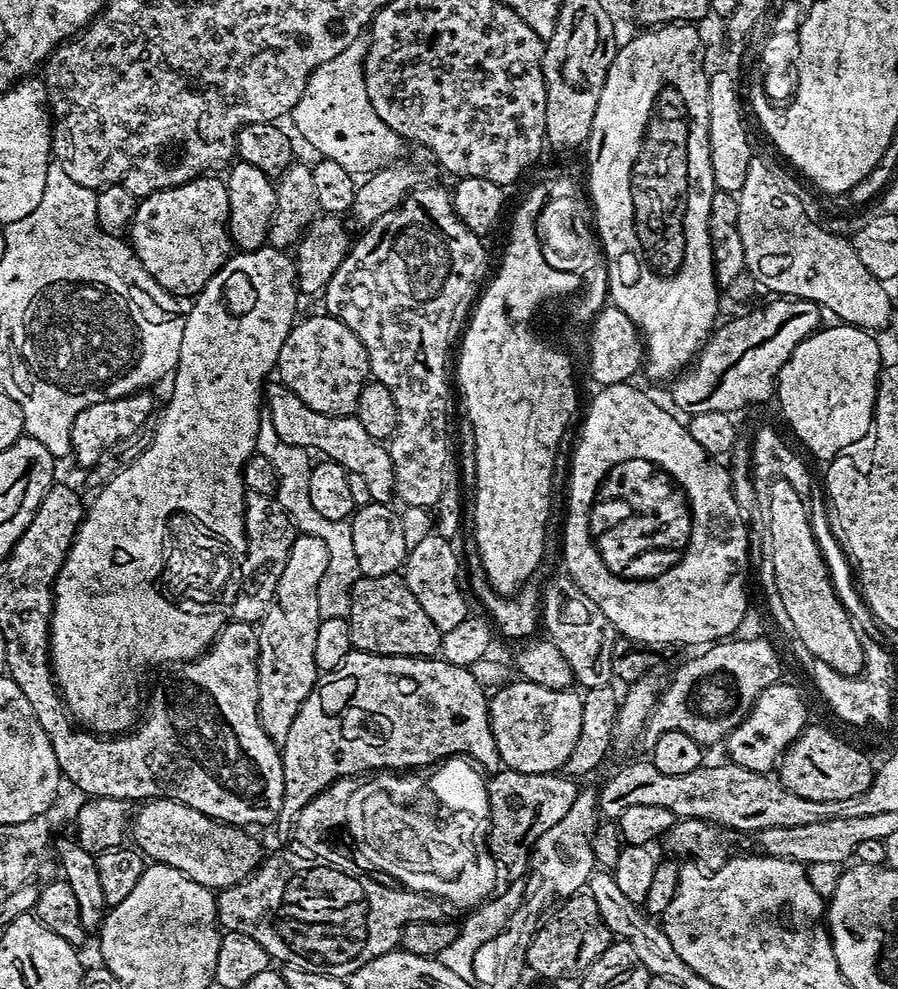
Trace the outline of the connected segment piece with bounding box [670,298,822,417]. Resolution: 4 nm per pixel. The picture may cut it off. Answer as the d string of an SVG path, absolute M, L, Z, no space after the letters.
M776 298L773 301L761 312L725 324L723 321L690 367L671 381L672 400L689 417L707 412L736 414L747 404L764 404L773 399L776 377L782 366L793 350L822 324L822 309L812 300Z

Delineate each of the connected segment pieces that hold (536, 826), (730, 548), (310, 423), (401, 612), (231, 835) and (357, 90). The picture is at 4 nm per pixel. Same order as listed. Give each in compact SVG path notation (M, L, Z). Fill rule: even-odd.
M502 768L487 779L486 786L491 810L489 848L492 856L497 865L506 870L509 881L523 879L529 871L538 838L546 834L550 827L562 822L562 818L566 818L566 810L574 806L577 781L563 774L526 774L524 771Z
M632 382L603 385L596 396L596 404L590 405L584 416L580 441L572 452L572 481L568 484L568 517L564 520L566 574L590 597L594 606L606 614L608 621L623 639L635 639L643 644L711 646L735 637L748 612L748 528L740 517L740 504L732 493L732 480L727 470L720 465L723 463L715 459L706 462L708 452L702 450L694 438L690 438L687 427L683 423L679 424L662 405L655 404L642 389L634 385ZM627 460L645 460L655 464L675 480L676 487L684 494L676 494L676 489L668 490L666 486L664 494L660 494L662 484L666 484L662 480L658 480L660 484L652 480L652 488L644 488L644 496L652 496L644 502L656 502L658 506L656 520L662 524L662 528L658 528L660 538L654 552L642 560L630 558L630 580L621 580L602 562L596 541L592 539L588 516L592 513L592 503L604 479L608 477L608 472Z
M272 382L266 388L266 416L274 422L274 430L278 430L278 438L282 438L282 442L313 453L321 452L319 455L323 459L342 465L349 473L359 474L370 489L373 504L393 503L396 496L394 462L387 447L381 441L370 438L355 415L327 416L318 410L310 410L310 406L306 406L298 394L282 383Z
M395 572L357 578L352 583L350 610L346 619L352 647L357 652L369 652L379 656L423 656L425 658L435 657L439 653L442 633L438 630L438 626L434 626L434 622L430 622L430 617L426 615L426 610L422 610L418 598L410 594L410 586L406 586L403 575Z
M146 800L137 808L140 809L137 812L135 809L134 819L130 824L131 839L132 836L136 839L135 847L149 861L182 870L182 874L186 874L202 886L213 890L229 888L252 875L262 863L260 844L252 837L247 828L238 828L234 824L223 824L221 820L211 820L206 814L177 800Z
M363 39L355 40L338 58L318 66L314 74L310 74L306 90L302 98L292 107L290 121L292 120L297 132L318 152L323 159L332 160L340 164L344 170L353 176L369 176L380 168L391 167L404 157L405 141L396 131L390 130L378 114L374 106L370 106L370 98L366 94L364 81L364 59L368 57L368 44Z

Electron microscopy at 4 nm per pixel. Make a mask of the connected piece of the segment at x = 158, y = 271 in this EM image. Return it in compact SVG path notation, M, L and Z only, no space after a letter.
M205 174L177 188L145 196L136 205L130 229L132 248L154 282L177 298L199 296L230 252L228 185L216 179L220 178Z

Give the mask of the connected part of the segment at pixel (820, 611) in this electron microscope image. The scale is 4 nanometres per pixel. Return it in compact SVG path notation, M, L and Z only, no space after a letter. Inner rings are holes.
M775 480L770 490L768 532L772 535L770 554L774 558L774 578L782 606L786 606L790 622L794 622L795 639L804 643L813 661L826 662L840 675L858 676L864 671L864 656L855 634L857 627L835 594L831 574L812 532L809 505L794 492L789 482Z

